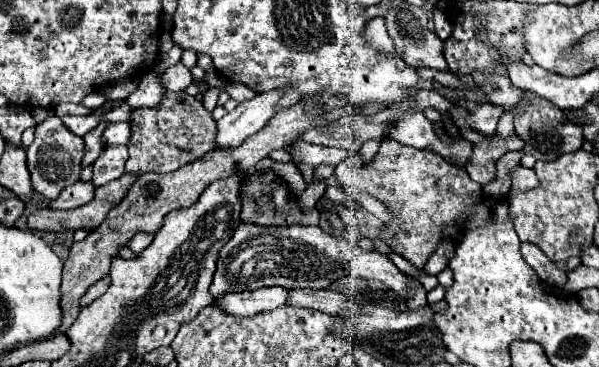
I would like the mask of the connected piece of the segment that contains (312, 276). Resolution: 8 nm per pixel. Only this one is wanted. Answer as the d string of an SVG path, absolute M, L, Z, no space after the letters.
M241 224L231 240L221 248L217 270L211 284L213 300L231 294L257 290L265 286L283 288L327 288L335 280L343 278L345 272L357 278L381 280L401 298L407 296L407 276L397 270L397 266L379 252L367 252L355 244L345 242L341 234L327 234L319 226L257 226Z

